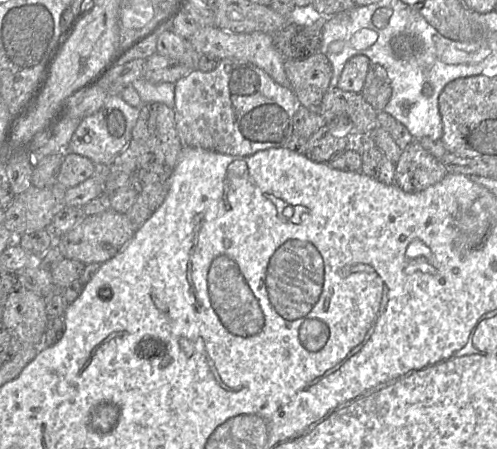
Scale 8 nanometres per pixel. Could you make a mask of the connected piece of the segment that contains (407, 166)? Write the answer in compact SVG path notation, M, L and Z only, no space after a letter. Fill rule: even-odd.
M413 140L396 163L395 184L406 192L420 192L441 181L447 173L436 157L427 152L418 140Z

